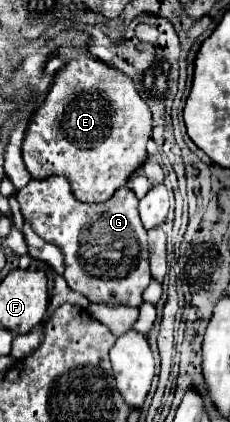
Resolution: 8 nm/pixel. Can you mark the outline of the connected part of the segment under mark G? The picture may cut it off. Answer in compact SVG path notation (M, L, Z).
M61 175L47 179L31 179L17 191L21 213L31 229L47 243L57 245L65 259L67 285L85 295L89 303L103 303L109 307L141 305L141 295L151 281L147 231L141 225L137 211L137 197L127 181L111 199L103 203L79 201L71 185Z

